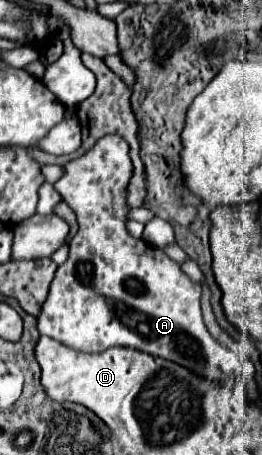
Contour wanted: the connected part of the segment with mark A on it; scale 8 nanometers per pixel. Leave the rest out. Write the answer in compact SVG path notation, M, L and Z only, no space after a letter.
M106 135L96 141L96 145L82 157L66 163L64 175L54 183L54 189L60 193L62 201L66 201L76 213L78 231L70 239L70 257L58 267L48 299L42 305L42 313L38 315L38 331L40 335L62 341L76 351L100 353L110 347L130 347L186 365L200 377L224 381L236 375L238 357L208 333L200 309L202 287L196 285L166 253L146 245L142 239L134 239L126 231L126 221L130 219L126 187L134 169L128 153L130 145L122 137Z

